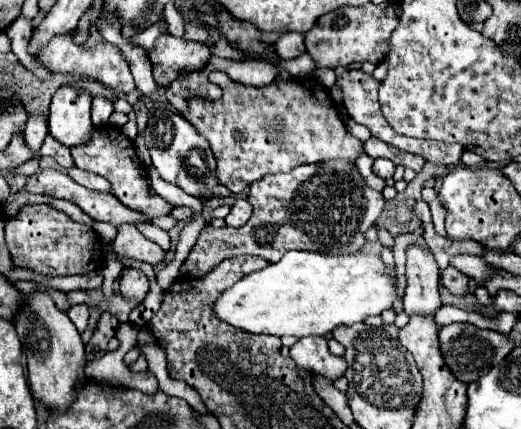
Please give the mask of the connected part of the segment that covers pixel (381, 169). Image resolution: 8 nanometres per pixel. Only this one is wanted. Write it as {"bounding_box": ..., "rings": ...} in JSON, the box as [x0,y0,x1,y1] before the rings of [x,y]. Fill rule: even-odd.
{"bounding_box":[373,158,395,178],"rings":[[[377,158],[373,162],[373,172],[379,176],[379,178],[391,178],[393,172],[395,172],[395,164],[387,158]]]}

